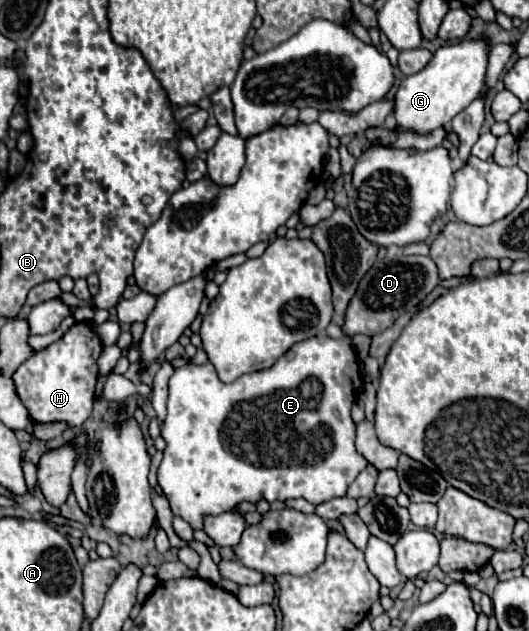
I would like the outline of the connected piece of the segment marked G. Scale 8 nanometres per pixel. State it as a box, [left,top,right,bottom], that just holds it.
[394,37,488,135]

